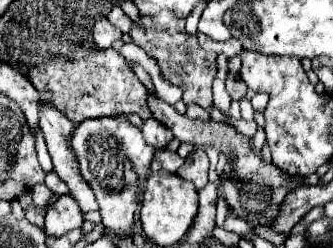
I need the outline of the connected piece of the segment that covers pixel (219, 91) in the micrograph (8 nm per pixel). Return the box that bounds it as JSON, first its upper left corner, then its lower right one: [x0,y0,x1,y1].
[213,55,231,113]

